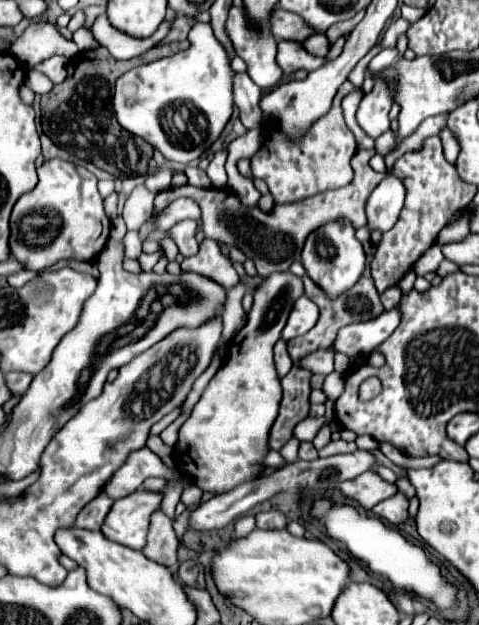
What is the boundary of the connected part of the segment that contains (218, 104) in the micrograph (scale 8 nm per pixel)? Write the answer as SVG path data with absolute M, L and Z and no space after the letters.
M196 23L190 29L190 47L186 51L180 51L178 55L158 59L154 63L134 67L128 73L124 73L116 81L116 93L114 93L114 109L118 123L148 141L154 149L158 149L168 161L188 165L190 161L198 159L210 145L220 137L226 123L232 117L234 101L232 101L232 79L236 71L230 67L230 57L222 43L214 37L212 27L208 23Z

